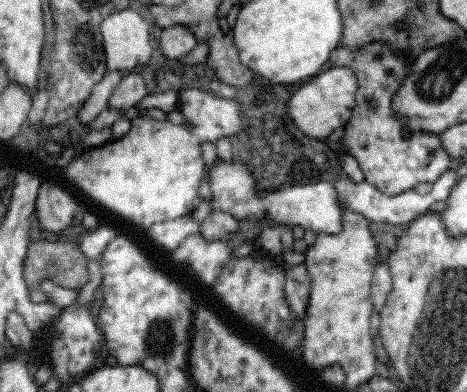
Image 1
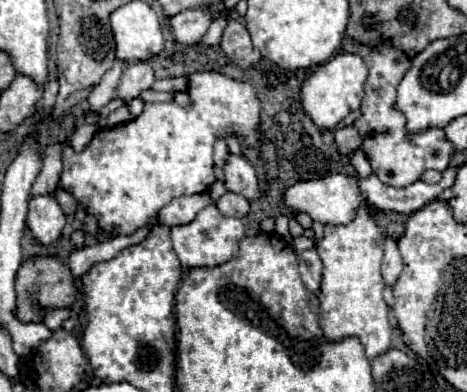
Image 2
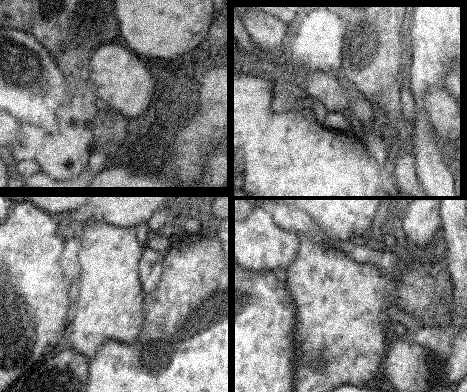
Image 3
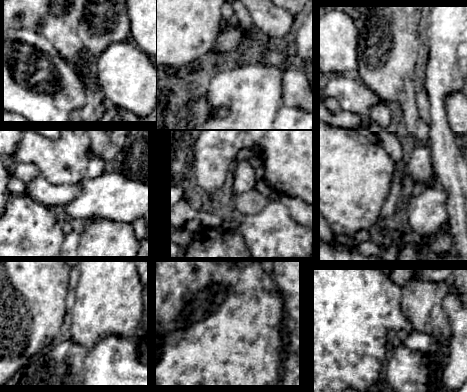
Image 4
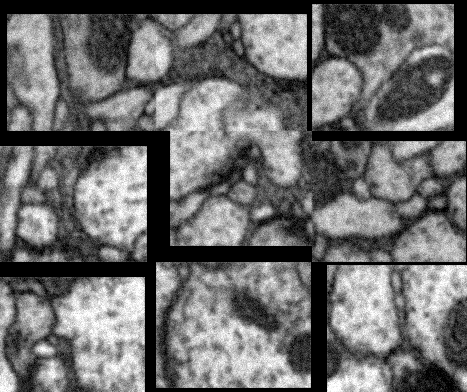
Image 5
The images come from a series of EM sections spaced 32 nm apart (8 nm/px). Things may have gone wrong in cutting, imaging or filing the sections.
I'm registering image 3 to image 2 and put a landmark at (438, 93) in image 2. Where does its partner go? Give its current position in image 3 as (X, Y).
(21, 84)

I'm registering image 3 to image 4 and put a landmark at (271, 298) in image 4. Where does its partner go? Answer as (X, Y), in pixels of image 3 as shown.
(285, 308)

